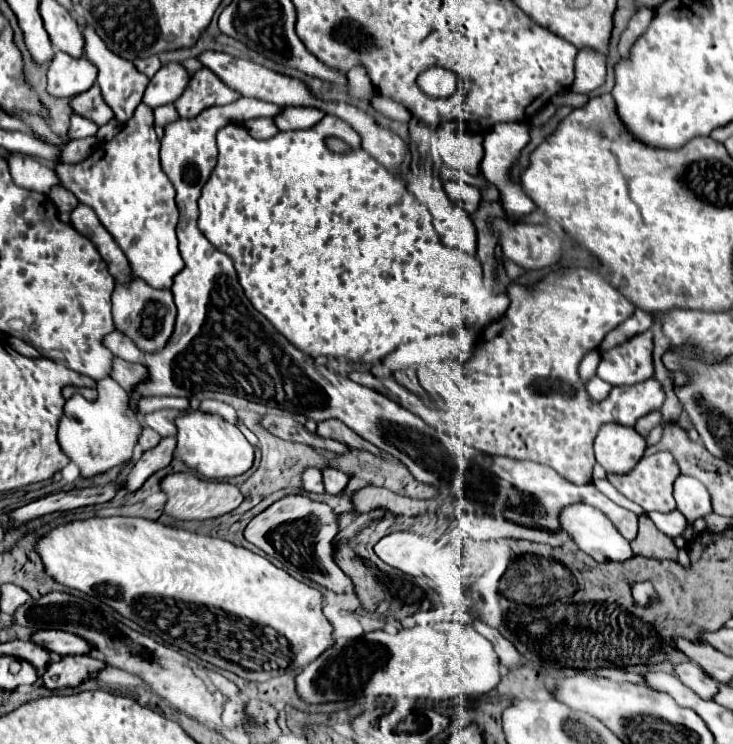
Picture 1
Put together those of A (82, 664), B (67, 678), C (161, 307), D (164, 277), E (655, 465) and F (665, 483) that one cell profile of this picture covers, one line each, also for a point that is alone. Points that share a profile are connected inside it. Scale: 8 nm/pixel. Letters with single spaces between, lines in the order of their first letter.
A B
C
D
E F

